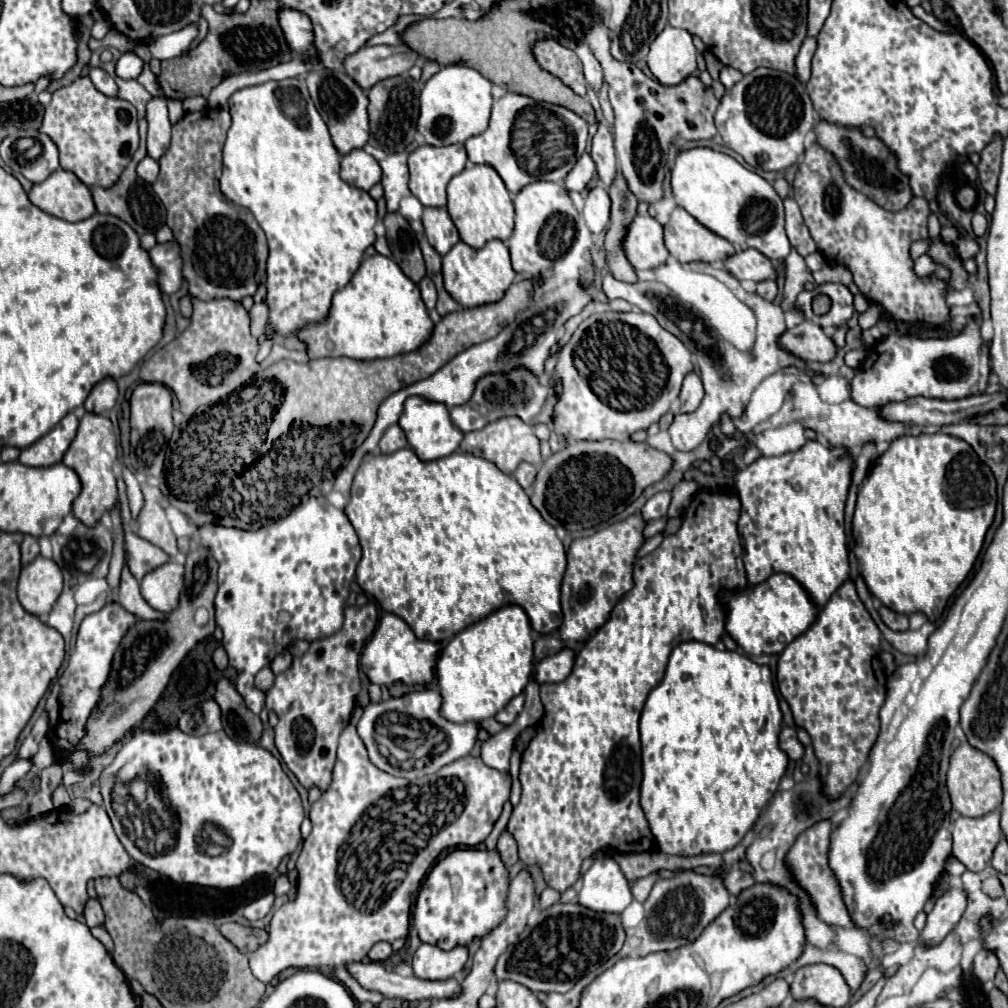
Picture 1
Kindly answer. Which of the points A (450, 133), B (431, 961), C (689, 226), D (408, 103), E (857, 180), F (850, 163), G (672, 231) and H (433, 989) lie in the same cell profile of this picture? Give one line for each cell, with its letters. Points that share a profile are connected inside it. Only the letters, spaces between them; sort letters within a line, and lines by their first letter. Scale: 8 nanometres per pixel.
A
B
C G
D
E F
H

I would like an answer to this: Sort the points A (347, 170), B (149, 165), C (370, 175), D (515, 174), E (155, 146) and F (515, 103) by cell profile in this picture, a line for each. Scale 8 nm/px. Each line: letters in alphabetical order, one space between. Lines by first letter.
A C
B
D F
E

